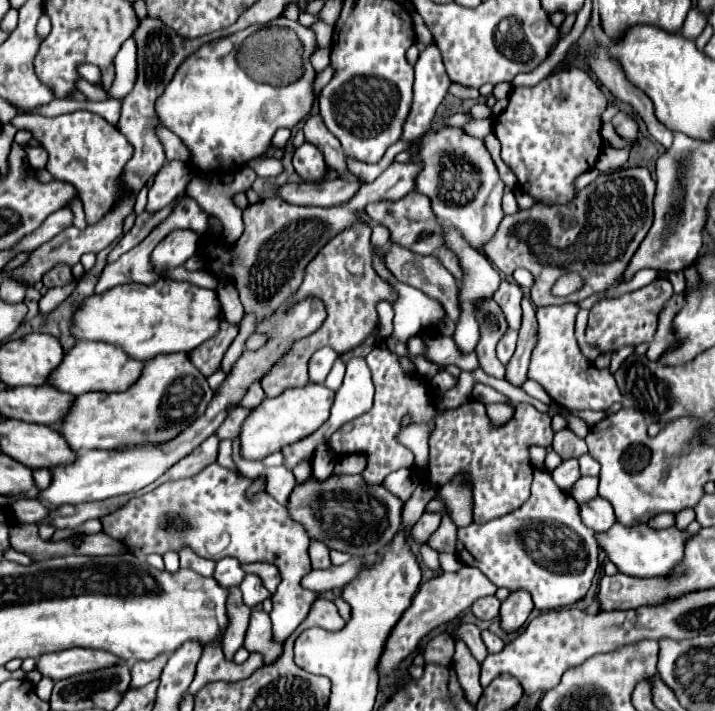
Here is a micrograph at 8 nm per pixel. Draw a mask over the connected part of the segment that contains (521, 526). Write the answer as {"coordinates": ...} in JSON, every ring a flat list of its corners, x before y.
{"coordinates":[[534,468,534,482,530,498,514,512,494,518,486,524,470,524,458,530,458,558,466,566,480,568,498,588,508,590,526,590,532,594,534,606,538,610,556,610,580,602,592,584,592,578,598,568,598,540,596,532,590,530,580,518,580,506,574,498,560,490,548,472]]}

